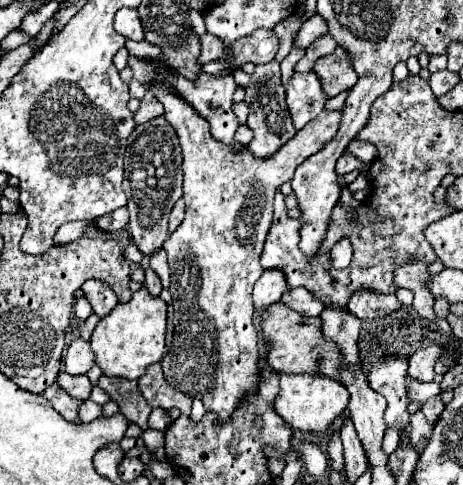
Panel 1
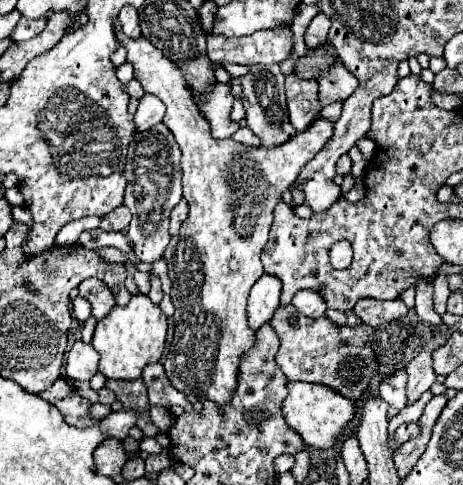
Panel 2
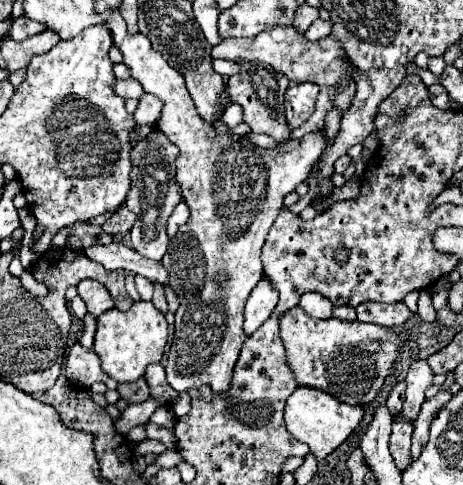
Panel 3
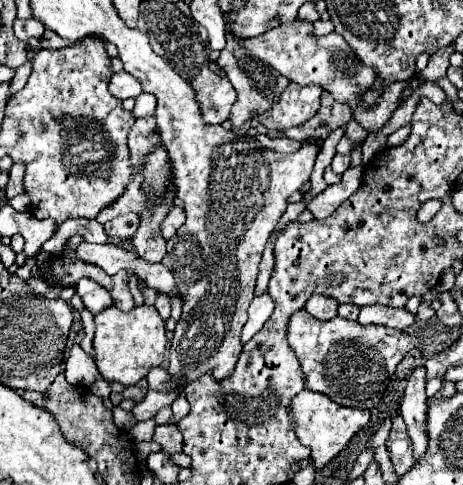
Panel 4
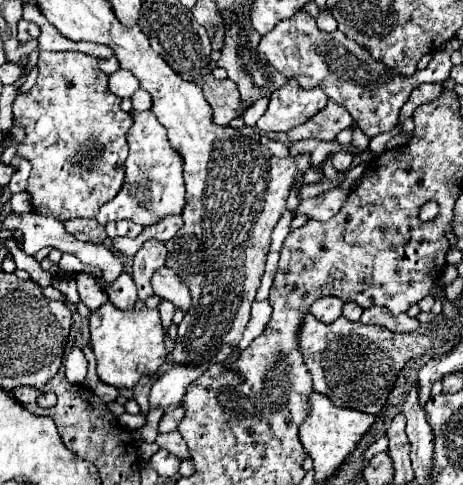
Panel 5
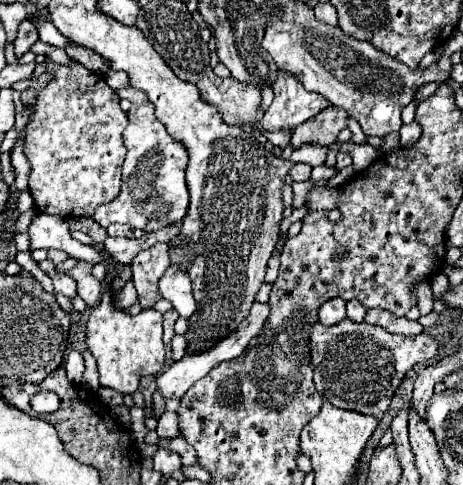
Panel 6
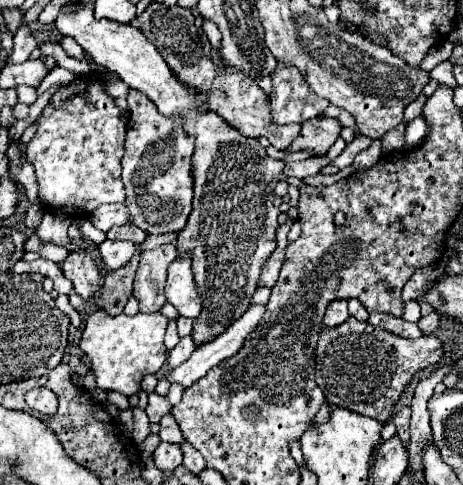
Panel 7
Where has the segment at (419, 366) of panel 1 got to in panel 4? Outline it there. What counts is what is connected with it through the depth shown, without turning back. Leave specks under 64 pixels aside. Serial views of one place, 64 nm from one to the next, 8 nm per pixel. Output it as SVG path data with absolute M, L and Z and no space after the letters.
M416 368L412 372L412 376L408 378L408 386L404 392L404 400L400 404L400 416L404 418L406 426L408 426L408 436L412 440L414 446L414 462L418 462L424 452L428 450L428 426L426 426L426 380L424 380L424 368Z

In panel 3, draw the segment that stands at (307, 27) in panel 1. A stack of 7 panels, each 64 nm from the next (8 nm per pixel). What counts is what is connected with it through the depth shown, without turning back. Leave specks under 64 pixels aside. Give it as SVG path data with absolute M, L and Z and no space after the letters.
M316 20L316 22L312 22L312 26L306 30L306 38L308 40L320 40L320 38L324 38L324 36L328 36L332 32L332 22L328 20L328 22L324 22L324 20Z

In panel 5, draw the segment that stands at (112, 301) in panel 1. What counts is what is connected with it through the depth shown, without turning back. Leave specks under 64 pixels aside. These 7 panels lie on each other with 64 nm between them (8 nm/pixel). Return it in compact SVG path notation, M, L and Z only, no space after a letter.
M80 272L80 274L74 274L74 278L76 278L76 282L78 282L78 294L80 294L80 300L82 300L90 310L100 308L100 306L108 300L106 292L100 288L100 284L96 282L94 276Z

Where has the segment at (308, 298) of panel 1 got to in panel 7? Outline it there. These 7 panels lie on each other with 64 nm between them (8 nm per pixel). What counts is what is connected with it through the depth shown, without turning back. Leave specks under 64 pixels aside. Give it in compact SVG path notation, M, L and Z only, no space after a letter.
M334 300L332 304L328 304L326 308L326 316L324 316L324 326L332 328L332 326L340 326L342 322L346 322L348 318L348 304L346 300Z

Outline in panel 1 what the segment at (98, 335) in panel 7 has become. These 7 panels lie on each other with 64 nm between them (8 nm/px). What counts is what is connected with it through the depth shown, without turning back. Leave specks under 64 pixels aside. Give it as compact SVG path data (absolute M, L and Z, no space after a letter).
M138 290L126 304L116 304L114 310L104 316L92 332L92 350L96 352L96 364L106 376L120 376L136 380L146 372L146 366L160 362L167 351L165 337L167 306L162 298L150 296L148 290Z

